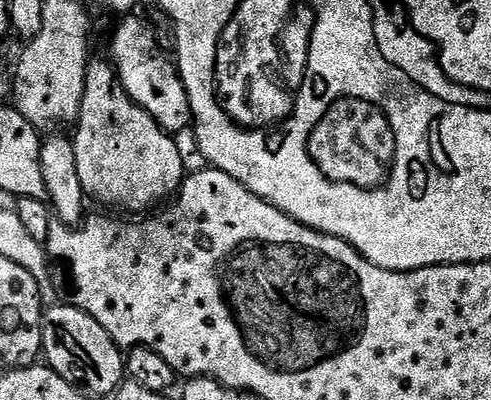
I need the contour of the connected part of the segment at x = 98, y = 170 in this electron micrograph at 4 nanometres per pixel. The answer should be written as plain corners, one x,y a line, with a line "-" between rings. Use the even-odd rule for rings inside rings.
90,59
85,75
85,93
81,99
81,115
75,121
77,136
72,137
75,146
75,164
79,166
79,182
83,182
86,197
126,208
129,214
141,214
144,208
157,204
174,195
180,189
187,173
183,158
179,158
177,141
147,114
143,106
132,100
117,76
117,69
108,59

